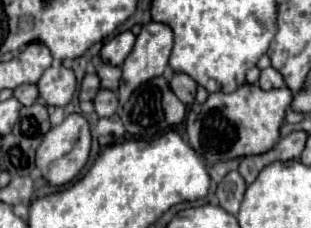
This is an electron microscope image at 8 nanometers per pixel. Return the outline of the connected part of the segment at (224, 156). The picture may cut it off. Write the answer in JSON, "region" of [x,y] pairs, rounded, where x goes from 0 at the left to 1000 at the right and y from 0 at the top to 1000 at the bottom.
{"region":[[[785,368],[746,412],[688,404],[656,447],[669,465],[630,465],[637,482],[624,482],[624,465],[611,474],[598,509],[605,632],[669,719],[733,711],[804,675],[849,675],[849,658],[875,658],[875,640],[887,640],[900,614],[900,553],[913,544],[920,474],[939,456],[939,430],[945,412],[926,386],[849,404],[830,386],[830,368]]]}

